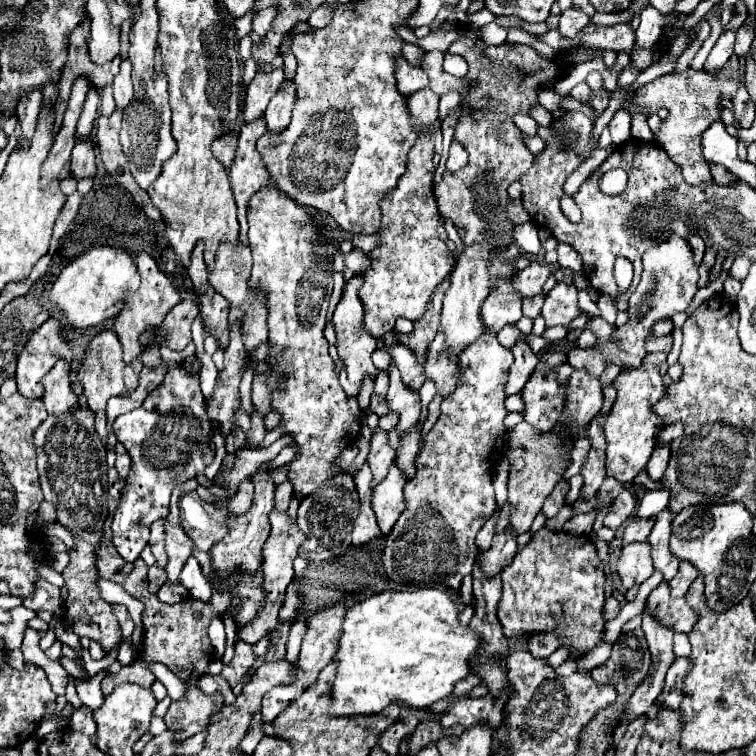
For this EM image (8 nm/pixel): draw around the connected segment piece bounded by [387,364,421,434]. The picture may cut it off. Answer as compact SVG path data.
M395 364L391 366L389 374L391 374L391 386L389 386L389 392L387 392L387 406L389 406L391 412L395 412L399 416L399 422L397 422L395 430L399 434L405 434L419 420L419 410L421 410L419 394L411 392L401 382L401 376L399 376L399 370L397 370Z

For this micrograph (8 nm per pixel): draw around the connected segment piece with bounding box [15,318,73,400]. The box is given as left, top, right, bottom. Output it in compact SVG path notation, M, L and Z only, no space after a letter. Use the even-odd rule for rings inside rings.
M49 318L41 328L37 328L23 352L17 358L17 372L15 382L19 394L25 398L41 398L43 386L41 378L55 366L57 360L67 360L67 364L73 358L71 346L61 338L61 324L53 318Z

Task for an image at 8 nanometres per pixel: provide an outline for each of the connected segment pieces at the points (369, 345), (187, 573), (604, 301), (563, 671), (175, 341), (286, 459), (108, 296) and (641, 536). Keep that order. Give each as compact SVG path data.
M353 276L347 286L345 286L345 294L341 298L341 302L337 304L335 308L335 314L333 314L333 328L335 328L335 334L337 334L337 354L339 358L343 360L343 366L345 366L345 372L347 372L347 378L349 382L361 386L363 378L365 376L371 376L373 380L377 378L377 368L373 366L371 362L371 354L373 350L377 348L377 340L373 336L367 336L367 332L363 332L363 304L357 296L359 292L359 278Z
M193 556L187 560L187 564L181 570L181 584L189 588L189 594L193 598L199 598L203 602L211 600L211 586L207 584L207 578L203 576L201 566Z
M601 294L599 300L597 300L597 306L601 310L601 316L609 322L609 324L615 324L615 316L617 316L617 306L615 306L615 300L607 294Z
M582 657L578 658L577 660L573 660L571 658L567 659L564 663L562 663L559 667L555 669L557 676L561 677L568 677L574 674L578 667L578 661Z
M181 300L163 320L163 326L171 332L171 338L165 342L165 346L181 352L191 342L191 324L197 314L199 310L195 308L195 300Z
M286 445L273 460L262 464L257 471L260 472L266 469L276 469L291 462L296 455L297 448L295 448L293 445Z
M93 248L87 254L77 256L71 264L67 264L57 282L49 292L49 302L63 312L65 322L71 328L87 330L91 326L101 324L107 318L113 318L123 308L125 292L135 292L139 288L139 272L135 268L133 256L123 252L121 248Z
M633 518L629 522L629 526L625 528L625 536L623 536L623 544L631 544L631 542L645 542L651 528L655 524L655 518Z

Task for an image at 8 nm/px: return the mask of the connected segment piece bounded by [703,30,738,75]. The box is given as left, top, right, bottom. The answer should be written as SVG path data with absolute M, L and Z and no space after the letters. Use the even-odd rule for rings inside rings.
M733 30L721 34L703 67L708 74L715 75L720 72L727 60L734 54L733 47L737 32L738 30Z

